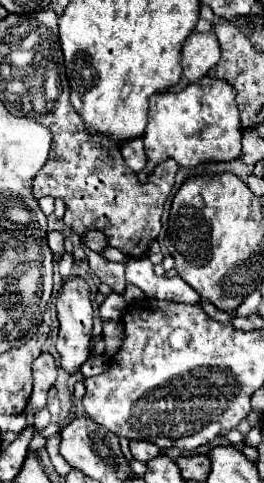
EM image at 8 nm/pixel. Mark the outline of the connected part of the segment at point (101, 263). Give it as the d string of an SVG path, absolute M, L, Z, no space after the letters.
M82 236L80 246L84 252L88 254L88 264L90 264L92 272L94 272L104 284L108 284L114 292L124 294L124 288L126 288L126 280L124 280L126 264L124 264L124 262L110 262L110 260L106 260L106 258L102 258L100 254L90 252L88 247L84 244Z

